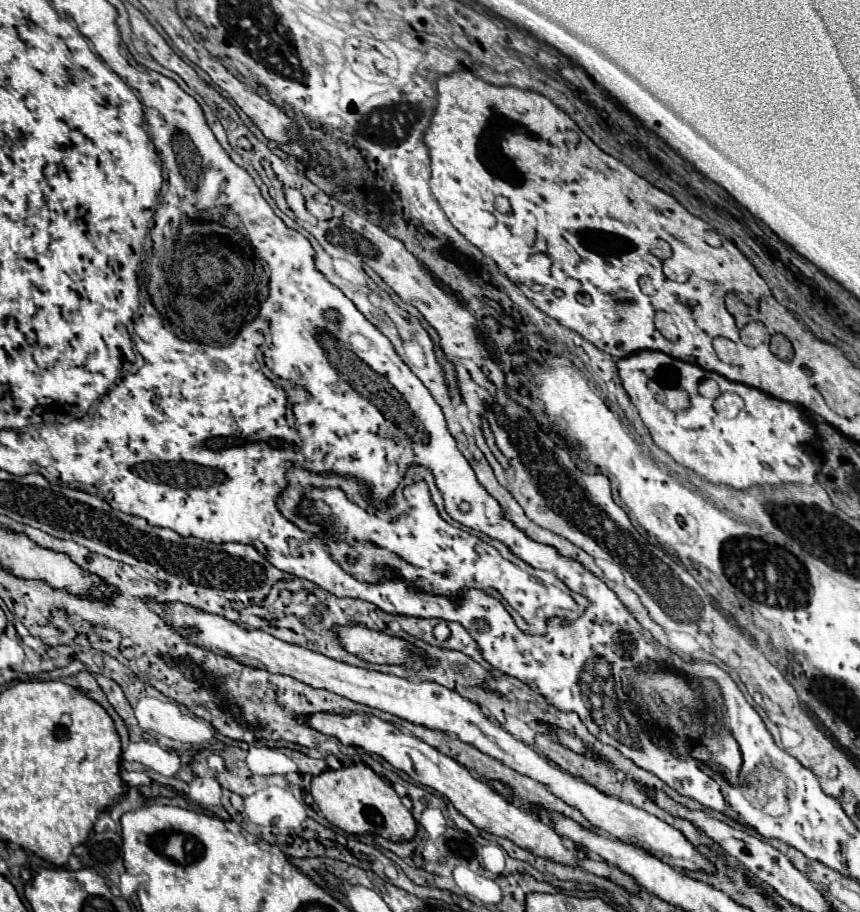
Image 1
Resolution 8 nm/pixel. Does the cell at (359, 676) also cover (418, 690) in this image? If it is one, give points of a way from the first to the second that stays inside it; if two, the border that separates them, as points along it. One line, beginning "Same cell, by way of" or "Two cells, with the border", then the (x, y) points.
Same cell, by way of (386, 680)

